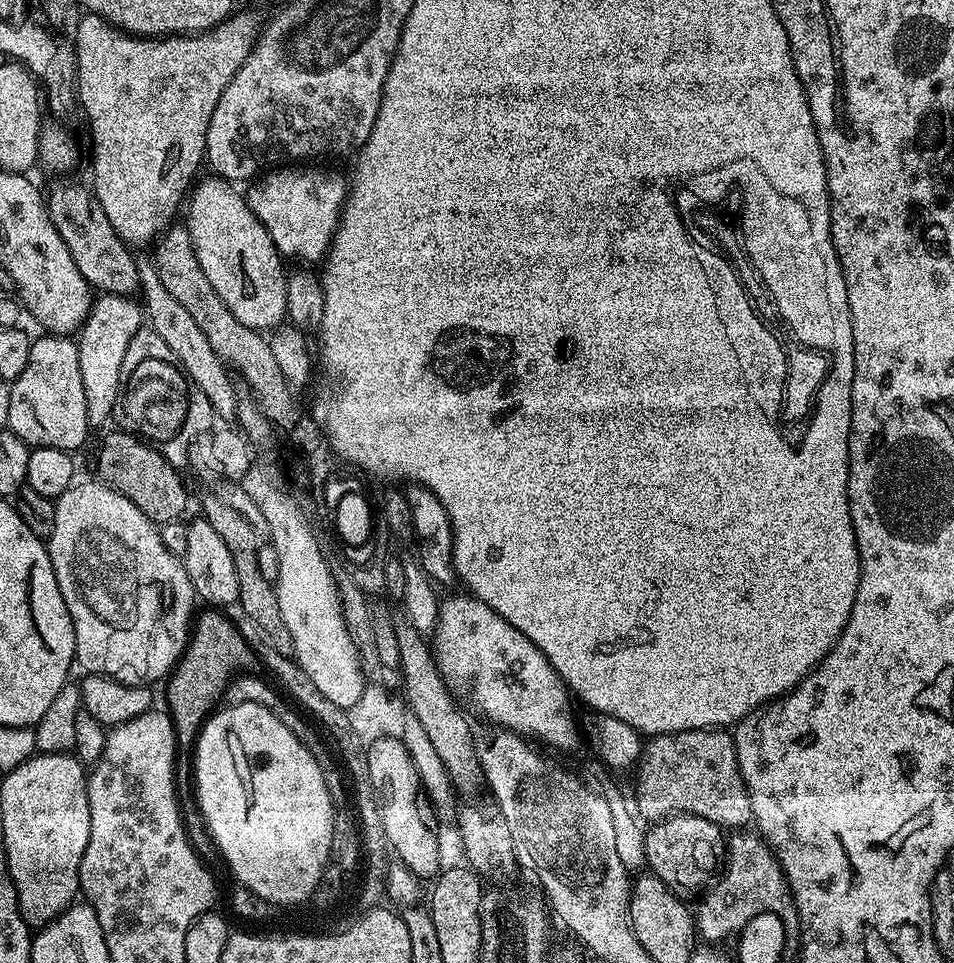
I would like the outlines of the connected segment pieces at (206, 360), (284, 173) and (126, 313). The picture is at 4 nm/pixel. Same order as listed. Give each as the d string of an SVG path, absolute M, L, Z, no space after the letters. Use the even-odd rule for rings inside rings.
M140 256L136 259L136 269L138 270L140 294L141 297L144 296L142 306L149 327L152 327L155 333L166 342L170 350L184 358L186 366L190 368L190 372L194 374L194 378L198 380L202 392L210 402L213 413L221 421L231 421L236 415L236 389L232 381L230 382L225 363L210 346L206 334L200 331L194 318L166 290L166 286L162 285L155 263L149 257L146 259Z
M320 166L273 167L257 175L246 191L250 210L254 210L258 222L266 226L274 246L281 254L298 256L302 262L323 261L346 195L345 177L343 180L316 167Z
M101 295L78 333L78 366L82 372L82 390L86 396L86 414L89 425L109 423L114 402L120 393L122 357L130 338L142 326L142 308L135 299L127 296Z

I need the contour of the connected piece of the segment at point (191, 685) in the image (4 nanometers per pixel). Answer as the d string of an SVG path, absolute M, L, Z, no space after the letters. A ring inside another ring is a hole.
M204 610L195 617L190 628L188 645L184 647L179 662L167 677L168 705L166 711L172 718L172 728L176 732L176 794L180 811L186 817L188 839L197 853L213 851L214 844L206 831L206 825L198 811L196 785L194 783L194 749L200 738L200 729L205 720L217 711L223 701L224 691L230 681L241 674L248 674L257 667L254 650L242 638L238 626L220 610Z

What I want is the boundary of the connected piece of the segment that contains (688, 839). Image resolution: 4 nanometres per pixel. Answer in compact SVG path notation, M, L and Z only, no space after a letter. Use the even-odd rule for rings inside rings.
M677 814L667 820L653 823L645 831L647 867L651 875L666 882L668 887L677 893L696 892L700 887L703 889L717 875L716 843L719 842L720 836L721 829L717 828L714 822L706 822L706 818L697 816Z

